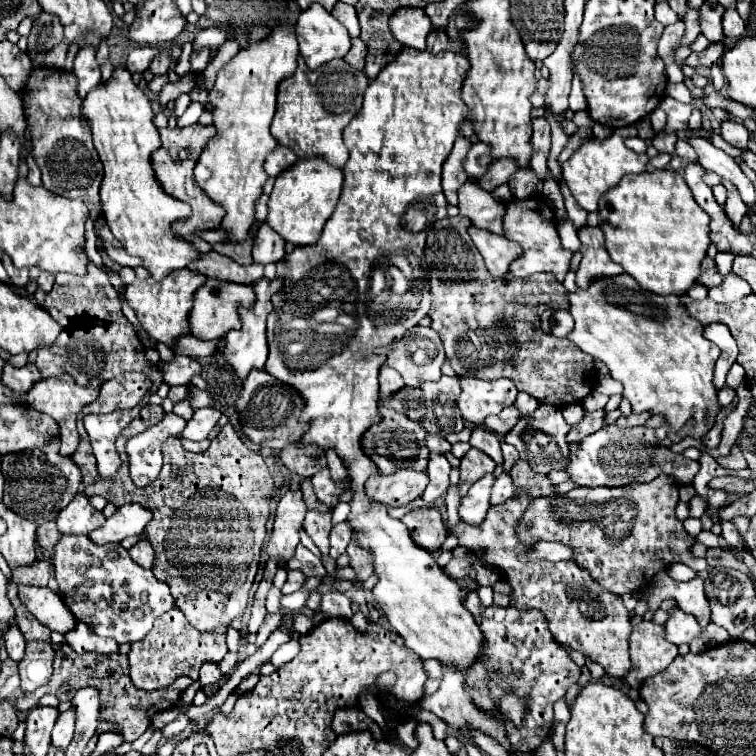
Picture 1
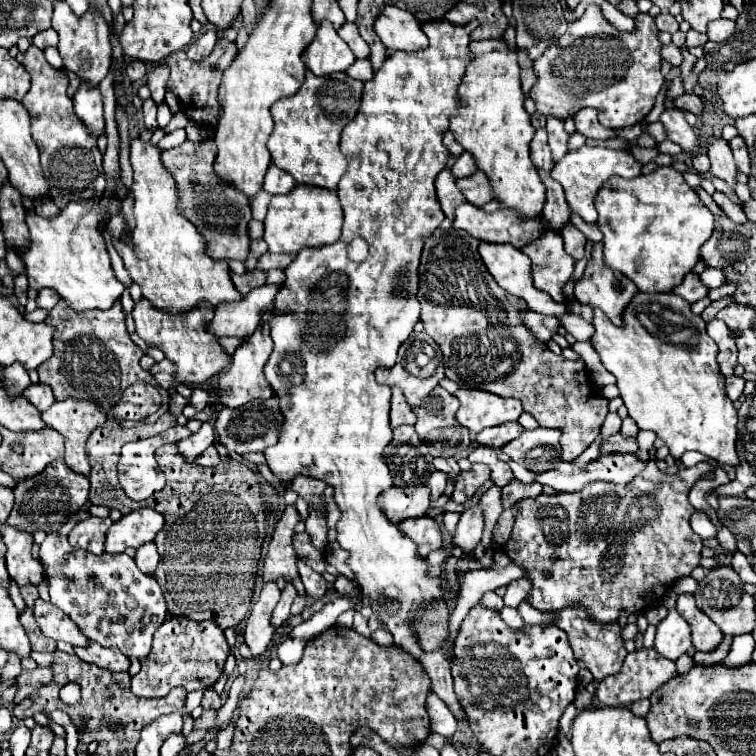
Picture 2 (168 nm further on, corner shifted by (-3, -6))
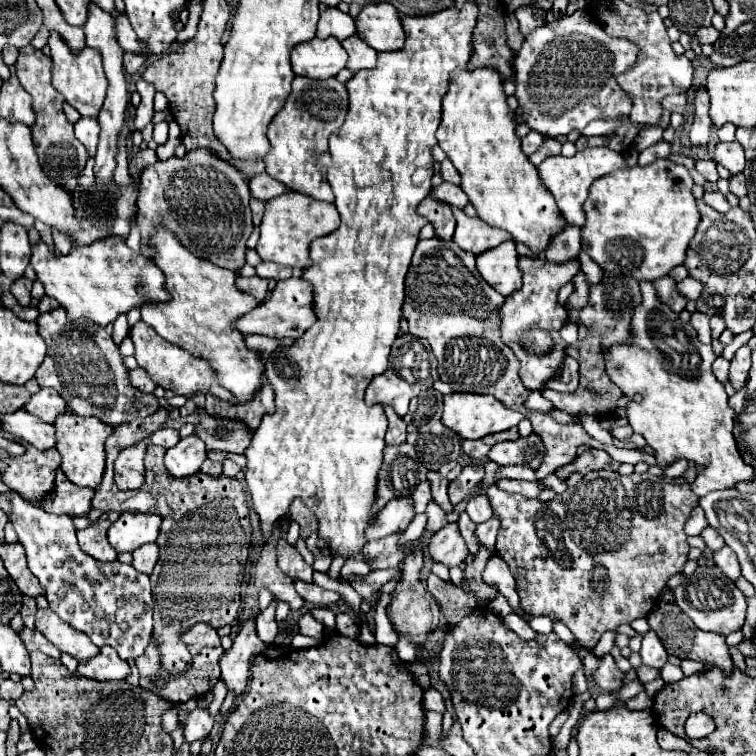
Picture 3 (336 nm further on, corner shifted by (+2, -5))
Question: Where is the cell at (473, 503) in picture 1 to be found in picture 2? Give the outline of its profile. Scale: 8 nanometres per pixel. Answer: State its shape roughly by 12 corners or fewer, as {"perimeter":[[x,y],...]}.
{"perimeter":[[480,506],[466,510],[456,524],[452,544],[472,554],[482,538]]}

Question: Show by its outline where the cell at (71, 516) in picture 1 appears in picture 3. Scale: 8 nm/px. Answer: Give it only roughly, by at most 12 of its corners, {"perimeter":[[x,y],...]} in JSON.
{"perimeter":[[99,519],[77,531],[79,547],[99,559],[115,561],[107,541],[111,521]]}

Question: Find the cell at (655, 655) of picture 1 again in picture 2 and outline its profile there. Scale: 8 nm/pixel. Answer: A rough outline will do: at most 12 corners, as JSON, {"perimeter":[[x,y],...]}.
{"perimeter":[[652,648],[630,652],[598,684],[606,706],[648,698],[676,674]]}

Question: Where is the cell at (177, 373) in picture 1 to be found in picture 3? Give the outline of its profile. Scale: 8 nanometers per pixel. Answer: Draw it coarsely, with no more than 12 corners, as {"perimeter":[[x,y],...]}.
{"perimeter":[[143,367],[131,371],[131,385],[153,393],[157,383]]}

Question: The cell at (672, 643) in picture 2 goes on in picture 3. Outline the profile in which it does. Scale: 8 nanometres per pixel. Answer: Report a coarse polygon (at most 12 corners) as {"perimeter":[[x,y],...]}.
{"perimeter":[[653,629],[643,635],[641,659],[661,669],[669,655]]}

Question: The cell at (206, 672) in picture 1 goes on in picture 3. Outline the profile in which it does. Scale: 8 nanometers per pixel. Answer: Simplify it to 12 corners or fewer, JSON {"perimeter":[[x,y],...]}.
{"perimeter":[[195,707],[185,725],[185,741],[209,735],[209,709]]}

